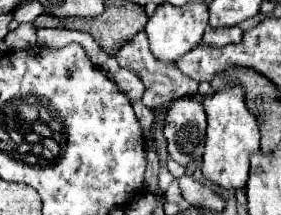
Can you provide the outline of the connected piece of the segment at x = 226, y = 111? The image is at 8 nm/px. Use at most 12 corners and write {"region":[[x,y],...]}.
{"region":[[226,86],[202,102],[208,114],[202,174],[246,186],[260,148],[244,90]]}

